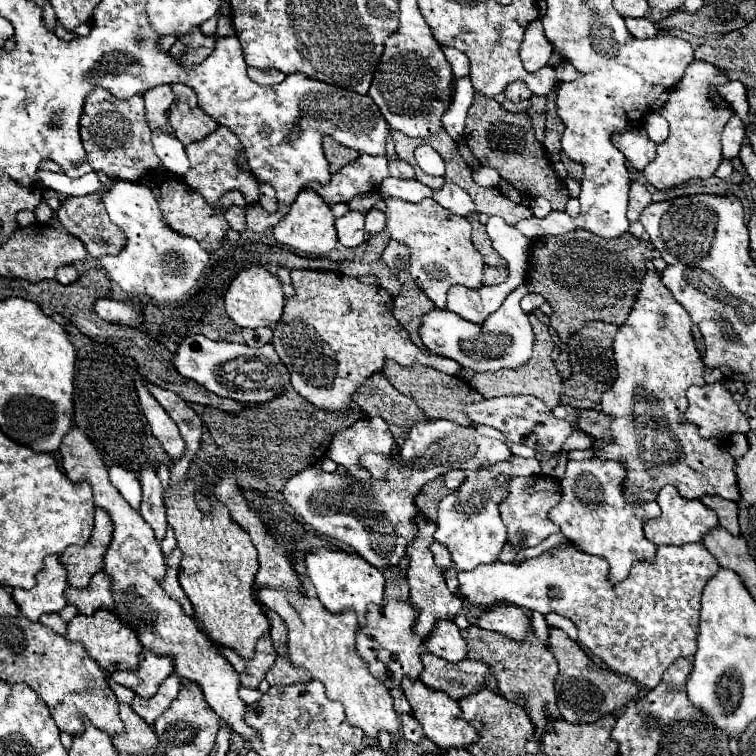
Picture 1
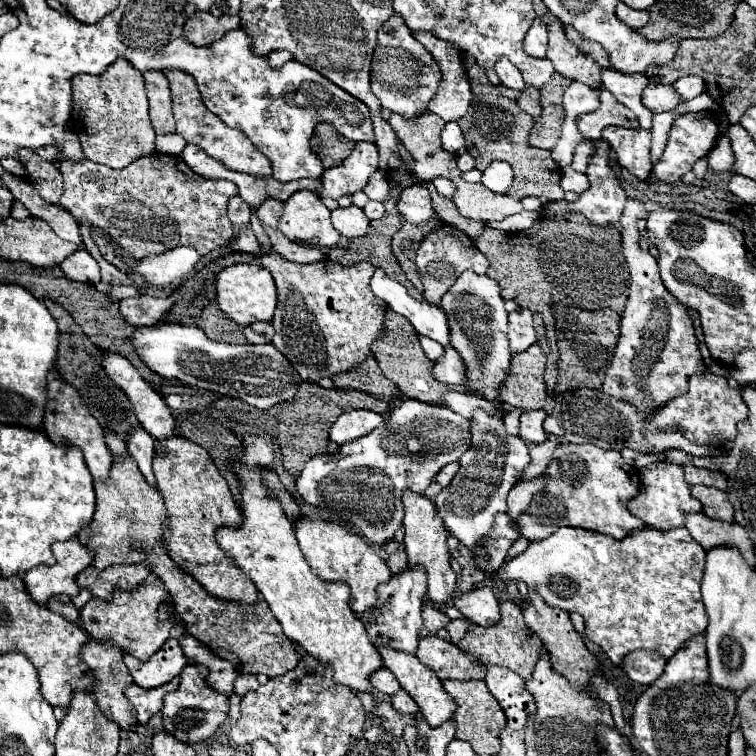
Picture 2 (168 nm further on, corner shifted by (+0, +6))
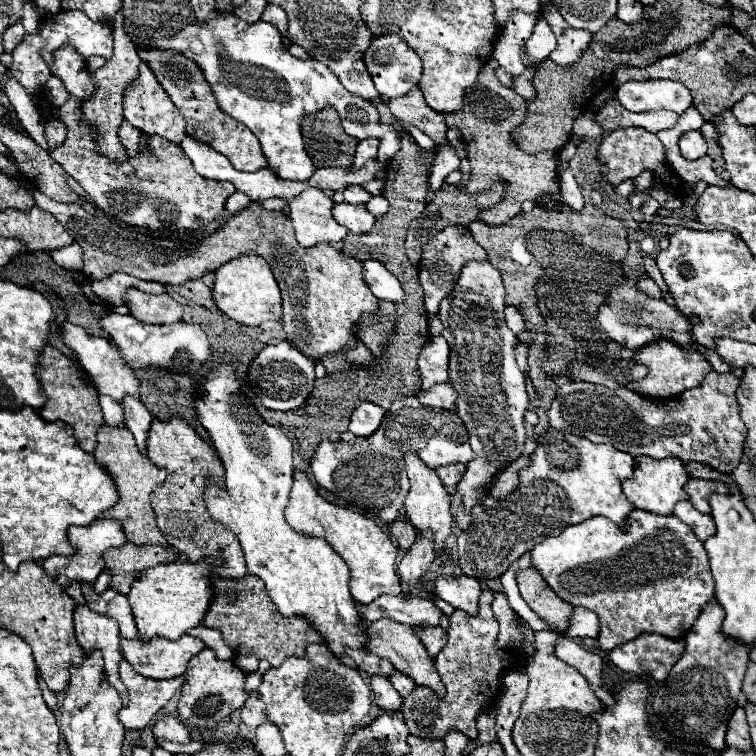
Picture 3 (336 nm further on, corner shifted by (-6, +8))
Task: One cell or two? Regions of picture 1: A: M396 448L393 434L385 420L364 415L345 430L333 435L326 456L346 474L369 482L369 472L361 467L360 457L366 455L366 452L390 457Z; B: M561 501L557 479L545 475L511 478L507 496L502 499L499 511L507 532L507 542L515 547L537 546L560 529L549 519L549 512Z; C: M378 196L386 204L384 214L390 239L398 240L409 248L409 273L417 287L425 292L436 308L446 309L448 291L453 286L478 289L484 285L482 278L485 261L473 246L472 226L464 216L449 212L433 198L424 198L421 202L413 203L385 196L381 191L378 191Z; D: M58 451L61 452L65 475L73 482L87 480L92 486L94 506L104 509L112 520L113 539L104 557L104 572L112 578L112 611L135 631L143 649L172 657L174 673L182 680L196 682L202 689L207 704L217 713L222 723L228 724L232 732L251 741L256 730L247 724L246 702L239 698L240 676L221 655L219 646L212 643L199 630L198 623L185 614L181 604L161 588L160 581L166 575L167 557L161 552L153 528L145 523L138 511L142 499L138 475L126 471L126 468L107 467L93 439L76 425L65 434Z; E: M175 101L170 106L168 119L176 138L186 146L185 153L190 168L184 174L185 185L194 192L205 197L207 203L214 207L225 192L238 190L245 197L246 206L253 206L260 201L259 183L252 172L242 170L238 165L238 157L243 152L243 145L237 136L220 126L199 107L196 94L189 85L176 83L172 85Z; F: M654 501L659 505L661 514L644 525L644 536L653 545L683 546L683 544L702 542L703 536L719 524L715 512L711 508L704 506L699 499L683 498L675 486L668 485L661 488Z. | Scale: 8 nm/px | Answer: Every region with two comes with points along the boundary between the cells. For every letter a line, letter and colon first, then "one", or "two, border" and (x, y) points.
A: one
B: one
C: one
D: two, border (108, 467), (110, 483), (137, 510)
E: two, border (218, 125), (210, 134), (197, 141), (193, 141), (186, 147)
F: one

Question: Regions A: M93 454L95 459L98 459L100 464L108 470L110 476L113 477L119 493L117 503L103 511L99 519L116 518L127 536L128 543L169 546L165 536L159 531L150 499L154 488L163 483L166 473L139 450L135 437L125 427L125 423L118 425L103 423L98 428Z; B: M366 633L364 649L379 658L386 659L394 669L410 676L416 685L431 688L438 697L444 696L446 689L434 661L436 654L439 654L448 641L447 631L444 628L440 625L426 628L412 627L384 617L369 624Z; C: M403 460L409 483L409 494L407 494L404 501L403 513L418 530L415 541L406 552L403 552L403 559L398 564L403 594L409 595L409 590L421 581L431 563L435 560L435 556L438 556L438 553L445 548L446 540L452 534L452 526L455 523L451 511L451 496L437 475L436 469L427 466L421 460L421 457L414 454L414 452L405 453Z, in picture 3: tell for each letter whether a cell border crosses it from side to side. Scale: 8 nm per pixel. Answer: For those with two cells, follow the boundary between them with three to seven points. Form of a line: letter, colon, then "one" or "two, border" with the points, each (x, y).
A: one
B: two, border (412, 627), (416, 637), (433, 658)
C: two, border (418, 531), (430, 530), (432, 532), (433, 546), (437, 553)

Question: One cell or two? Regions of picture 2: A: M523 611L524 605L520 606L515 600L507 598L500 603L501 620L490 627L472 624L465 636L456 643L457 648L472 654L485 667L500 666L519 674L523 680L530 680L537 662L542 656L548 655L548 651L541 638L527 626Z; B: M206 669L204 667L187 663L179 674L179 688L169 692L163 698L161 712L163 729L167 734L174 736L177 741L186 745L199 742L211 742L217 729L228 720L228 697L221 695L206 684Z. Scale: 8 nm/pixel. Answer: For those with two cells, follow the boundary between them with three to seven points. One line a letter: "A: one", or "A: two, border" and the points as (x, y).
A: one
B: one

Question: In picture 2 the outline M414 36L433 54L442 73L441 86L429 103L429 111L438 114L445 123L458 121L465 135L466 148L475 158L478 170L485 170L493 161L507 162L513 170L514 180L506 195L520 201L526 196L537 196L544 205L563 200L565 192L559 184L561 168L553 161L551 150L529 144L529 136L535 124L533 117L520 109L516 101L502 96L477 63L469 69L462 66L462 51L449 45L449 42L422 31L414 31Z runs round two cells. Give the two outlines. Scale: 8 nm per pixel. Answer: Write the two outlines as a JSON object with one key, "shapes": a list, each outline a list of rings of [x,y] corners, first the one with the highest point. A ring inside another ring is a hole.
{"shapes":[[[[414,31],[414,36],[433,54],[442,73],[441,86],[429,103],[429,111],[438,114],[445,123],[459,121],[468,112],[472,100],[466,68],[462,66],[462,51],[432,33]]],[[[476,63],[466,69],[472,92],[468,112],[459,119],[458,123],[465,135],[466,148],[475,158],[478,170],[485,170],[493,161],[507,162],[514,173],[513,185],[506,195],[518,198],[539,197],[544,205],[565,198],[559,182],[561,168],[553,161],[551,150],[530,146],[529,136],[535,121],[533,117],[520,109],[516,101],[502,96],[498,87],[491,84],[487,76]]]]}

